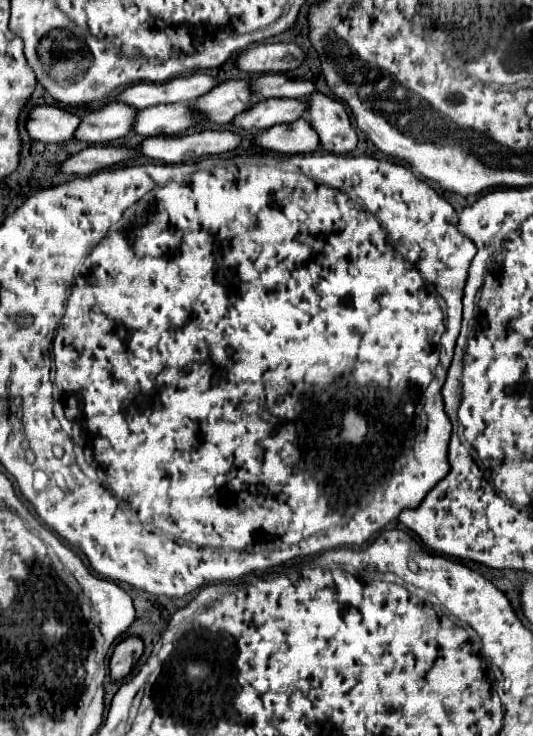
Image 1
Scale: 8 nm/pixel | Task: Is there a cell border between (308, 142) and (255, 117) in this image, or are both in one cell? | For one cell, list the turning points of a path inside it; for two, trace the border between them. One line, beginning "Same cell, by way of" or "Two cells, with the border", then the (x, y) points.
Two cells, with the border (260, 132), (267, 130), (268, 128), (272, 128), (272, 126), (277, 126), (278, 124), (289, 124), (290, 122), (295, 122), (300, 118), (307, 117)

